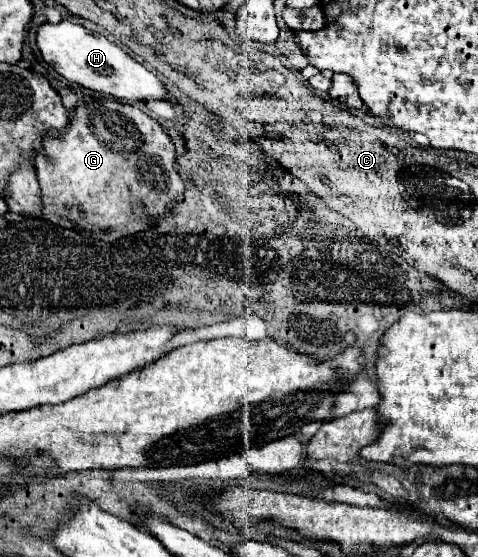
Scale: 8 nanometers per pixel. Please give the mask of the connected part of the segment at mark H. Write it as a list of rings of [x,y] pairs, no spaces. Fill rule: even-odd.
[[[60,20],[58,24],[42,24],[36,30],[36,44],[42,58],[68,82],[80,84],[84,88],[110,94],[118,100],[164,100],[166,90],[162,82],[144,68],[144,64],[130,58],[120,46],[110,42],[106,36],[98,32],[90,32],[80,24],[70,20]]]

